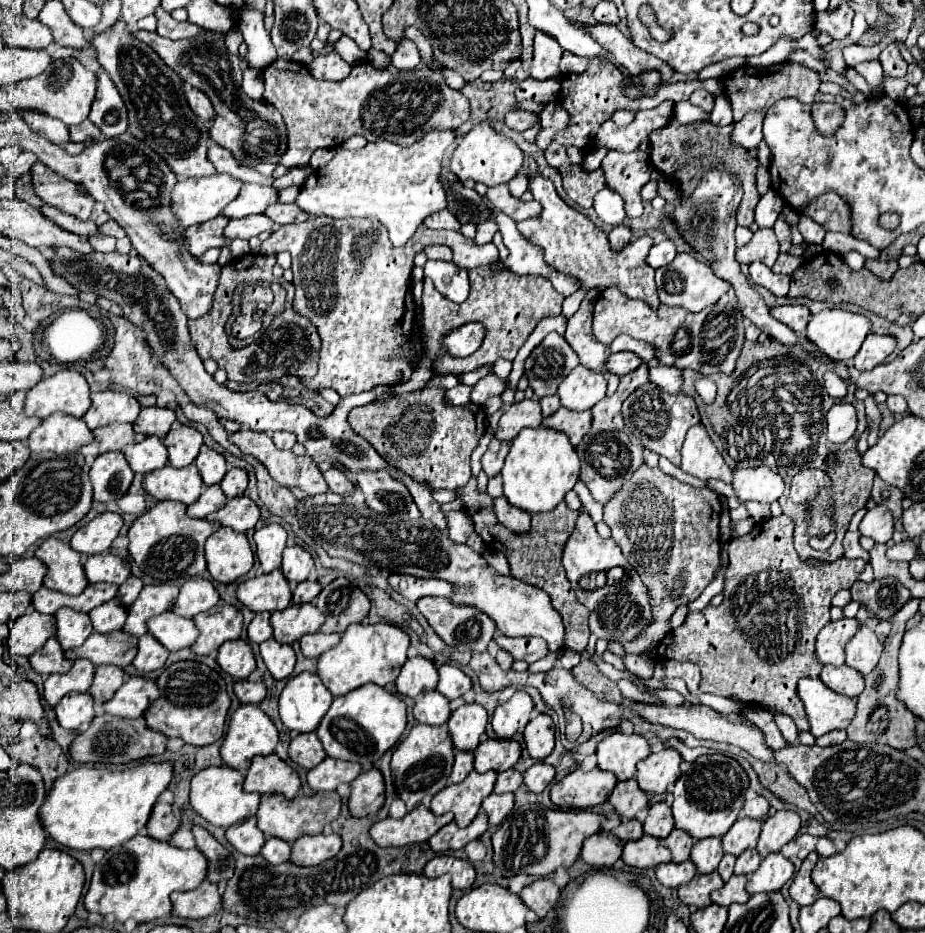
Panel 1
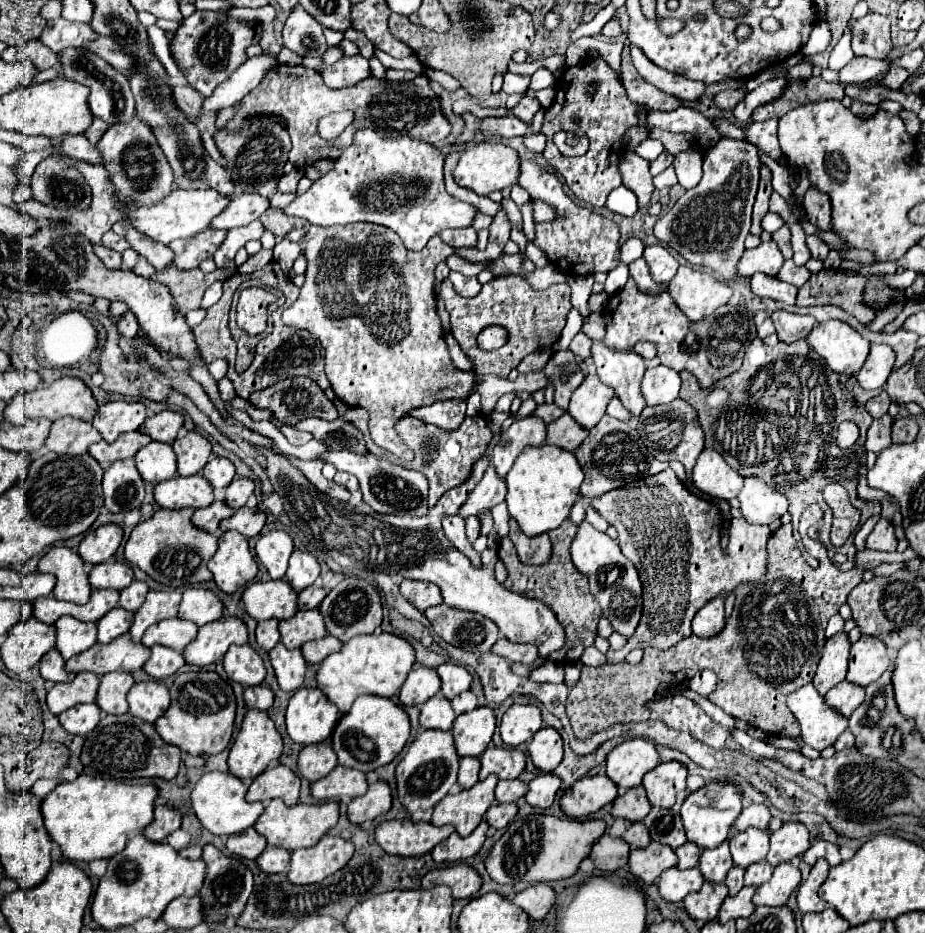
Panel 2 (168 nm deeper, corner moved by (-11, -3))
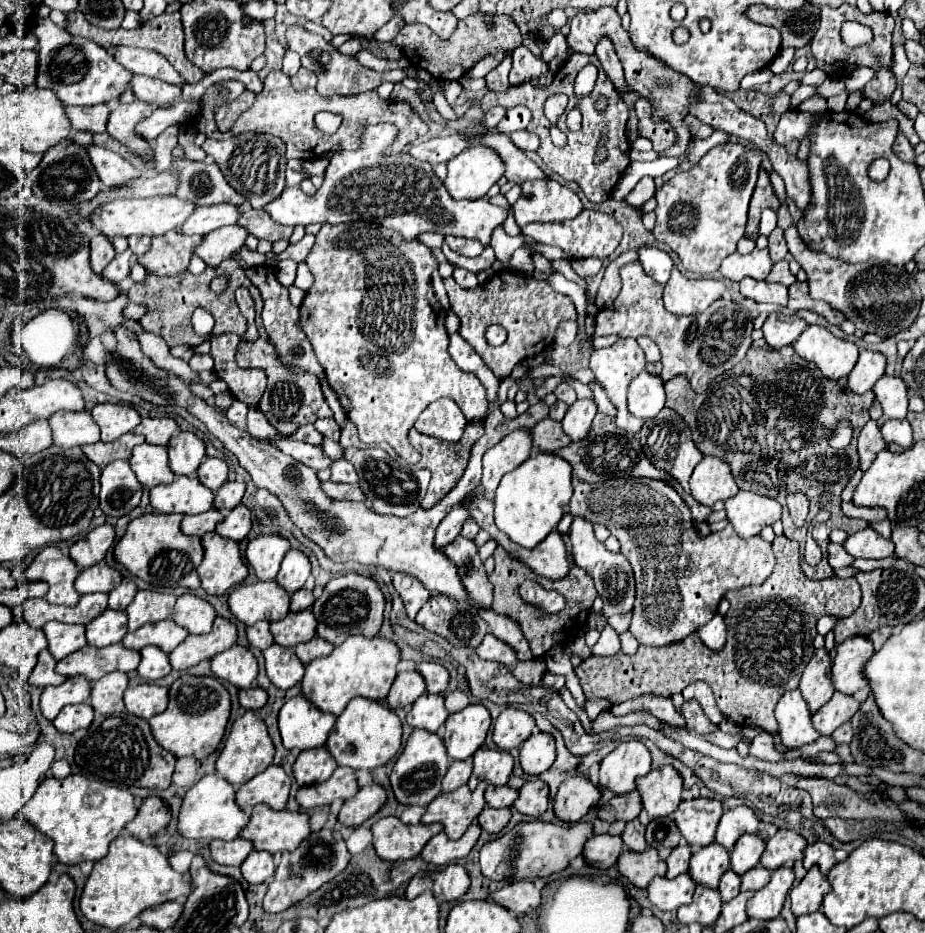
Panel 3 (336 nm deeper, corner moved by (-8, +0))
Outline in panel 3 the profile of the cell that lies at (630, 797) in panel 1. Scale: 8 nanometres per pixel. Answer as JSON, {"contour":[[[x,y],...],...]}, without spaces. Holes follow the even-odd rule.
{"contour":[[[632,791],[632,793],[624,793],[624,795],[616,795],[612,797],[610,801],[606,803],[600,803],[598,807],[598,817],[602,821],[616,821],[616,819],[622,819],[622,821],[632,821],[640,815],[642,811],[642,799],[640,799],[640,793],[638,791]]]}

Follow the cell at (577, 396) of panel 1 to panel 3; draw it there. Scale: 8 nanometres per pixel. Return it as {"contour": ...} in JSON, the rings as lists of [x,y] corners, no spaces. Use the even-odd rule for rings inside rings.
{"contour":[[[578,399],[568,407],[566,417],[562,419],[562,429],[572,437],[572,441],[580,441],[590,431],[596,411],[598,407],[594,399]]]}

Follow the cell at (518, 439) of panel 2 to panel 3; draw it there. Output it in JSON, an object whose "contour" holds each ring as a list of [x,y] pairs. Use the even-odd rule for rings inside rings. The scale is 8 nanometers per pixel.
{"contour":[[[514,429],[508,433],[502,441],[498,441],[486,455],[482,457],[484,473],[482,473],[482,485],[486,491],[486,497],[492,497],[502,475],[516,469],[518,463],[524,463],[532,453],[532,433],[530,429]]]}

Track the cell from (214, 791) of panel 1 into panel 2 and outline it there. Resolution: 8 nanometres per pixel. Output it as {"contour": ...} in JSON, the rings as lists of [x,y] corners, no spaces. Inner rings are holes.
{"contour":[[[207,772],[199,778],[195,790],[191,792],[191,806],[195,810],[197,820],[211,834],[217,834],[217,836],[239,834],[243,830],[251,828],[257,822],[257,818],[261,816],[261,812],[265,810],[261,802],[253,802],[253,804],[247,802],[245,792],[247,792],[247,786],[239,778],[235,778],[227,772]]]}

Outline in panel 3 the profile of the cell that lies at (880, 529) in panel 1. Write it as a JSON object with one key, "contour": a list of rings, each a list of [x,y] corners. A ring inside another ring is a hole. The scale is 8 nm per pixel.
{"contour":[[[866,527],[850,535],[848,541],[844,543],[844,549],[854,557],[864,557],[864,559],[882,559],[894,555],[894,543],[884,539],[872,527]]]}

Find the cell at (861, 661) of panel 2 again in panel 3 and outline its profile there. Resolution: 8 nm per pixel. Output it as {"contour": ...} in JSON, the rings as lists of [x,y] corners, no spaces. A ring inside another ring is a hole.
{"contour":[[[850,637],[838,645],[832,677],[834,687],[846,695],[856,693],[858,689],[868,687],[868,679],[864,675],[864,665],[874,655],[872,641],[868,637]]]}

